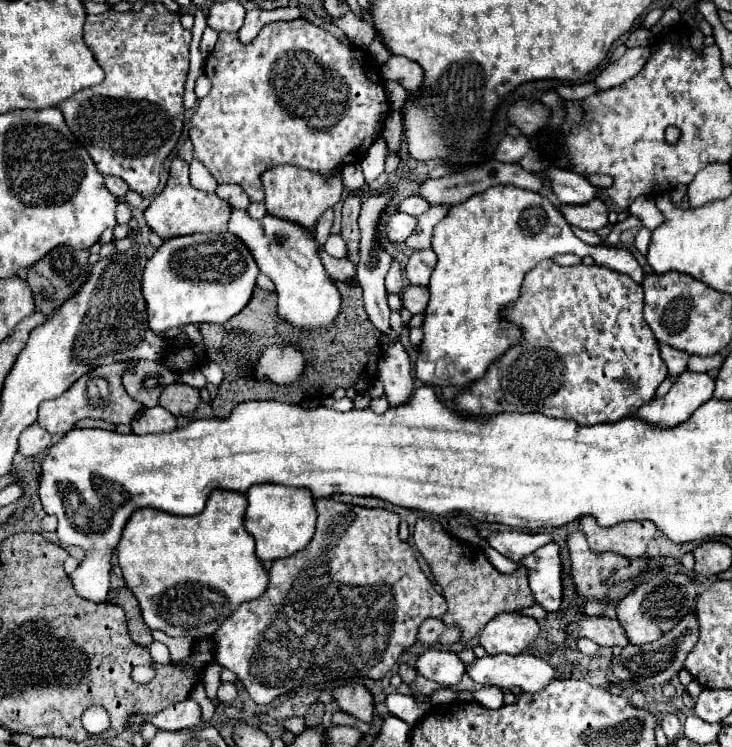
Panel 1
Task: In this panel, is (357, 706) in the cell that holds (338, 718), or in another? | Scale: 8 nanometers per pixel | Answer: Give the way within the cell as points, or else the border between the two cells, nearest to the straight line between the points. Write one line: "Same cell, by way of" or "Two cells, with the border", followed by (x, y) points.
Two cells, with the border (339, 710), (354, 716), (354, 718), (357, 718), (362, 722), (370, 723)

